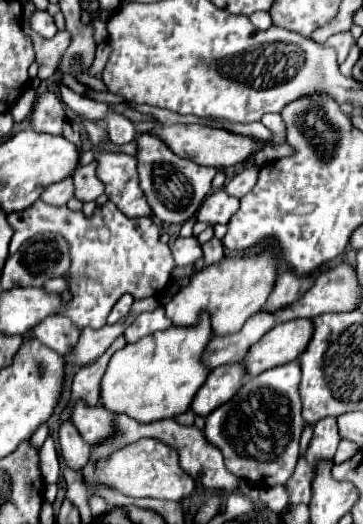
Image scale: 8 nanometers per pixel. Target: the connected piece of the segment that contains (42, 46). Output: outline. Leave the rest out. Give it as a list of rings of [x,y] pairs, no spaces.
[[[23,19],[23,32],[33,42],[36,61],[39,62],[39,72],[37,72],[37,80],[47,80],[53,76],[59,60],[61,60],[61,54],[65,52],[65,48],[69,46],[69,34],[67,32],[57,32],[51,39],[44,39],[31,30],[27,20]]]

